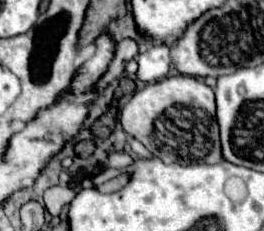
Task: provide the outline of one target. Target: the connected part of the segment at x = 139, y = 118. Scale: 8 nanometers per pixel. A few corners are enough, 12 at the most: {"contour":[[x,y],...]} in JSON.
{"contour":[[177,75],[137,91],[125,133],[165,163],[221,163],[215,95]]}

